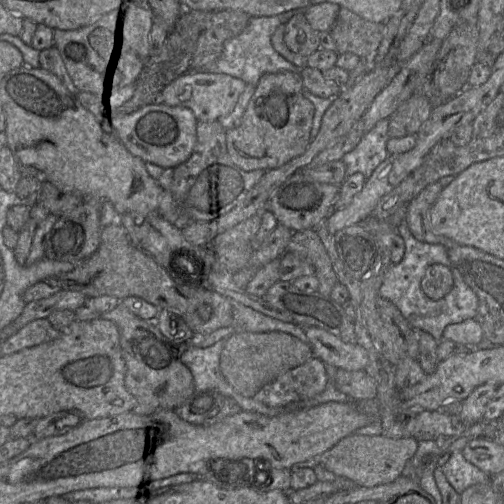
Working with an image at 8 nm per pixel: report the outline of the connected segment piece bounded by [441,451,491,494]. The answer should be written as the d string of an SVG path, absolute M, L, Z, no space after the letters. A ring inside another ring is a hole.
M461 451L452 452L441 469L458 494L461 494L470 486L490 483L491 477L468 462Z

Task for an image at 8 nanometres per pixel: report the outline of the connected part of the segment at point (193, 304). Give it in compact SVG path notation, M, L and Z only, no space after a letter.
M121 223L103 227L98 249L58 280L61 289L81 292L87 298L113 296L122 301L129 296L139 297L182 318L196 338L234 325L232 300L203 287L178 284L152 256L131 243Z

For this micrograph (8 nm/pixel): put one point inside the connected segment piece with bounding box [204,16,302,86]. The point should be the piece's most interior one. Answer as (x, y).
(248, 56)

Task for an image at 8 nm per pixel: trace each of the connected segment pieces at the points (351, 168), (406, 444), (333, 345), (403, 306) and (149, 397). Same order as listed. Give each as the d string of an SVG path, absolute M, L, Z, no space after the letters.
M384 119L365 133L359 144L342 158L346 167L346 178L360 173L368 179L390 156L386 149L388 139L388 119Z
M351 434L320 455L318 463L338 477L351 480L356 486L372 488L397 479L406 462L414 456L417 447L418 441L413 437L393 439L383 435Z
M303 327L313 355L337 369L364 370L369 362L367 351L355 343L347 343L337 336L316 327Z
M405 220L396 230L404 240L404 257L400 263L391 264L388 267L380 287L380 295L400 311L415 331L426 332L439 342L442 339L444 329L448 325L475 318L478 309L478 298L466 285L456 268L451 268L454 283L450 292L439 300L428 298L421 290L421 280L429 266L434 264L451 265L447 250L443 245L429 244L415 239Z
M121 302L100 318L115 323L120 332L122 357L126 365L124 384L136 399L132 412L148 415L158 410L175 410L195 392L191 371L180 361L180 356L192 344L174 344L166 339L155 322L142 320Z

